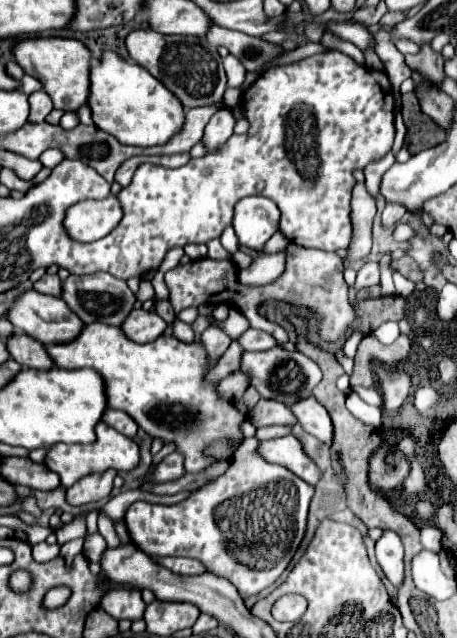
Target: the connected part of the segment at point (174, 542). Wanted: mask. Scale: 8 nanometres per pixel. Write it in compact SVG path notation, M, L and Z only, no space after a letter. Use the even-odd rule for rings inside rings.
M279 464L271 466L229 466L229 470L217 478L213 484L207 484L193 492L191 498L173 504L151 504L151 502L133 502L125 514L125 524L135 542L145 554L151 556L183 556L203 560L209 572L227 578L243 598L259 594L271 586L293 560L307 528L309 504L313 498L313 486L297 478L293 472ZM217 516L233 516L233 552L229 552L225 536L219 528Z

